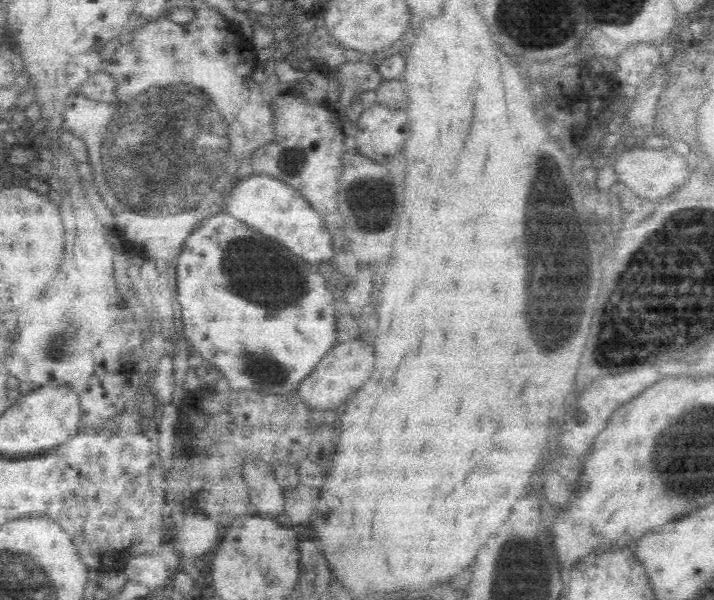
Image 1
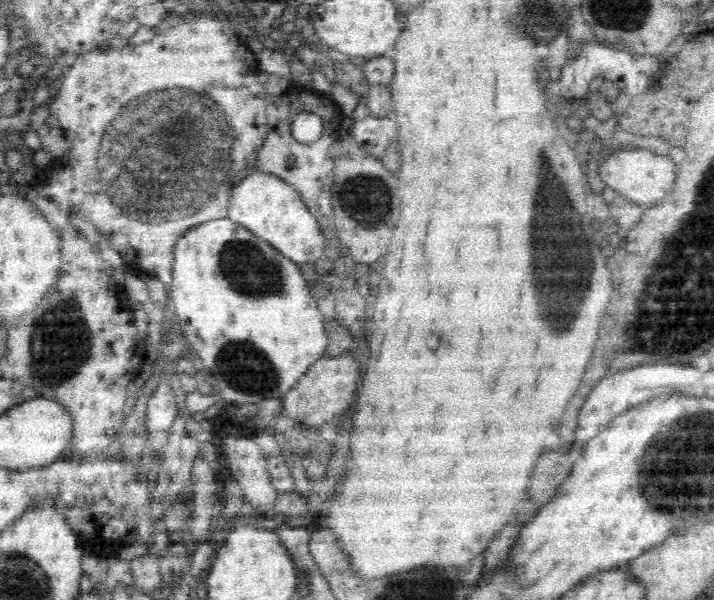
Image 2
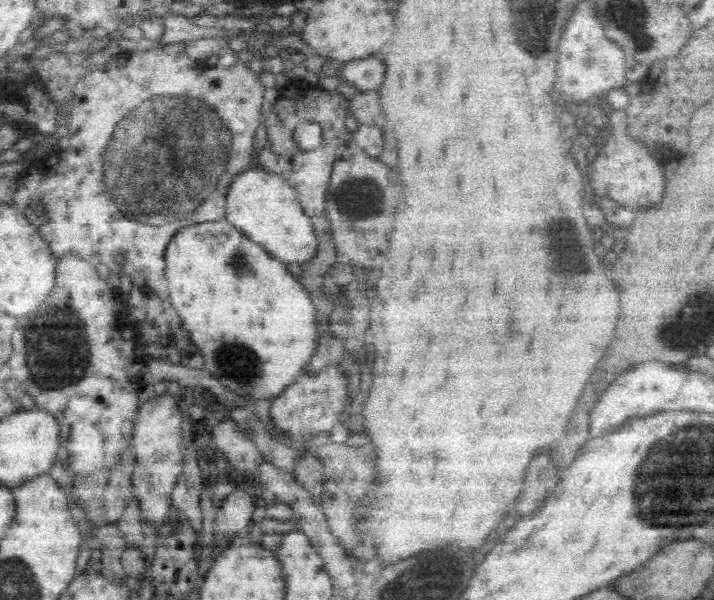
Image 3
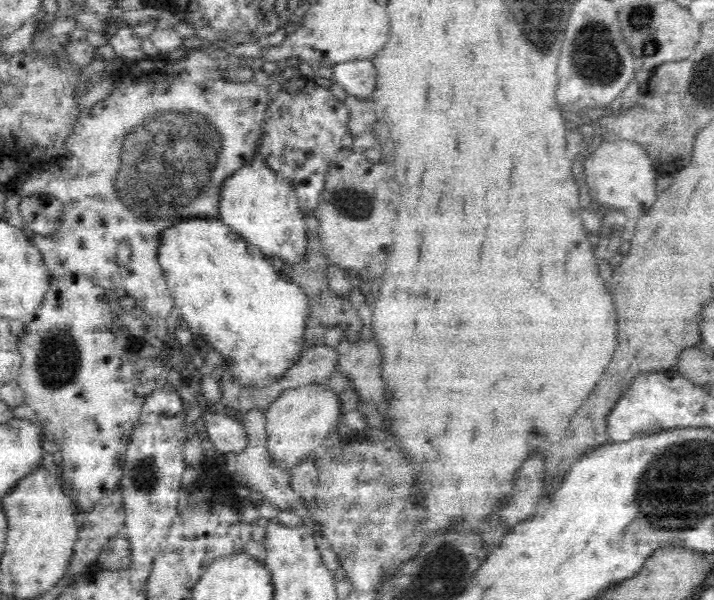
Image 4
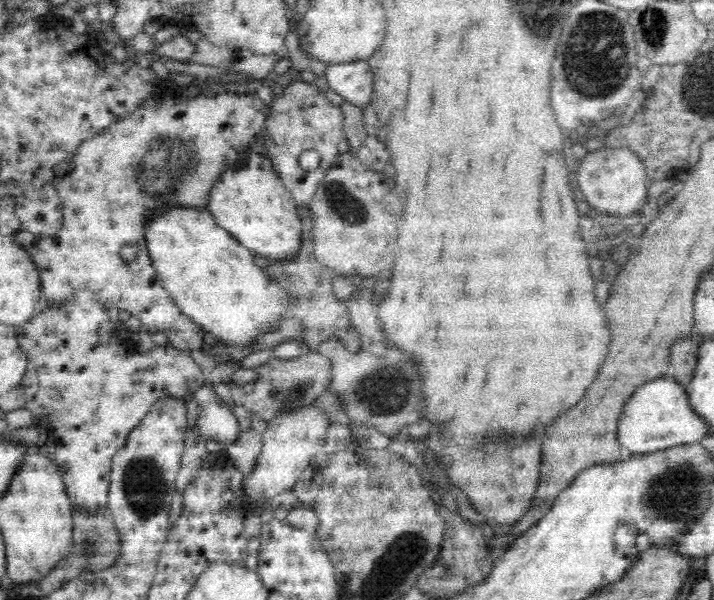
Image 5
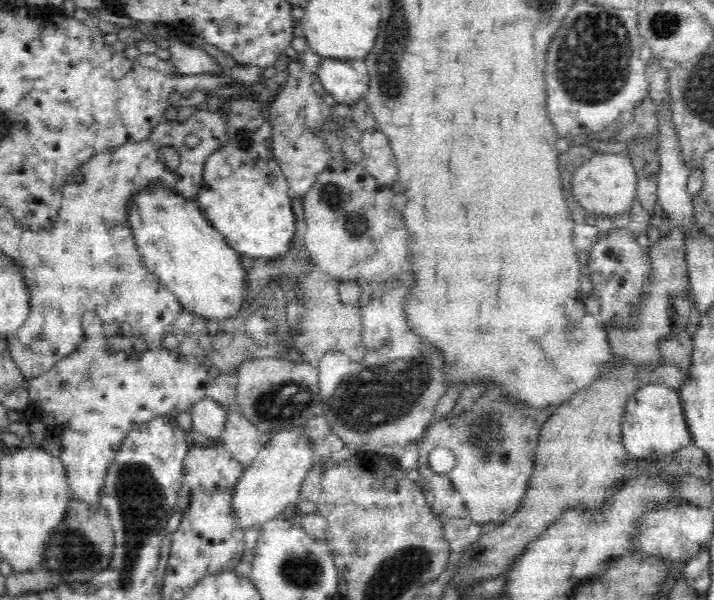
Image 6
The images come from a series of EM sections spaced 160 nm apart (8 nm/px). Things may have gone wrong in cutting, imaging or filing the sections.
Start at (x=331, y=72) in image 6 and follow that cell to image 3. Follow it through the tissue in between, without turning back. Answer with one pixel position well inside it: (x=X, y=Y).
(x=367, y=74)

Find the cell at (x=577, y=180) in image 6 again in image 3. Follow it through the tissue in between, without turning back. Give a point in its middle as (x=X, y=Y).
(x=625, y=171)

